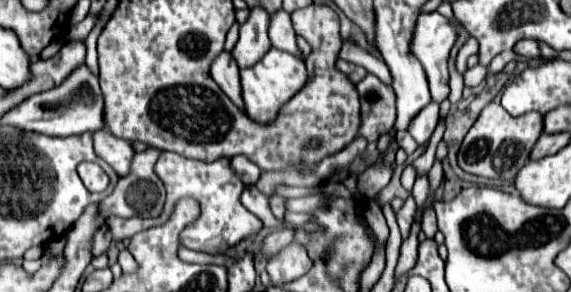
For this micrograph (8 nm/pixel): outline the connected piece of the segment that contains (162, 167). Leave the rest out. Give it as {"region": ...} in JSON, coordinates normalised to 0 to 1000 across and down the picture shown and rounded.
{"region":[[[284,521],[270,582],[291,637],[291,699],[287,699],[284,733],[277,747],[266,747],[266,753],[252,753],[242,740],[235,740],[235,747],[193,747],[189,774],[200,801],[200,822],[228,822],[235,801],[291,760],[308,685],[315,685],[319,671],[343,678],[350,692],[350,712],[354,712],[350,747],[319,795],[319,842],[326,842],[333,856],[347,856],[347,863],[361,863],[361,870],[392,870],[403,849],[417,842],[434,808],[452,801],[462,781],[459,753],[452,740],[445,740],[441,726],[434,726],[420,699],[420,658],[427,651],[427,630],[406,589],[403,548],[385,541],[385,548],[364,562],[364,555],[350,555],[350,548],[329,548],[329,541],[312,534],[305,521]]]}

